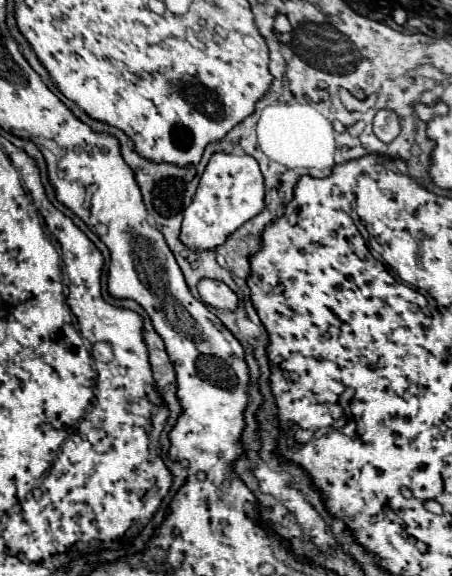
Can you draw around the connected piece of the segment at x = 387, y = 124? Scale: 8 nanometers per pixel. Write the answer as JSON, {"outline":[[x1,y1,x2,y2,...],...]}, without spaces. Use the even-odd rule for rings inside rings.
{"outline":[[379,110,379,113,373,119,373,131,383,143,391,143,401,131,399,116,392,111]]}

